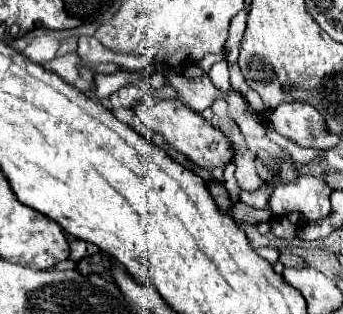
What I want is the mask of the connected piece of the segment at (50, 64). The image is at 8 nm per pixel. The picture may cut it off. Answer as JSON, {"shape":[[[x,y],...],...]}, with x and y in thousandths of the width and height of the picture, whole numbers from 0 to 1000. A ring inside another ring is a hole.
{"shape":[[[201,169],[201,175],[184,175],[184,182],[160,182],[155,194],[137,194],[125,201],[131,220],[166,232],[178,252],[190,252],[195,264],[219,264],[219,220],[230,213],[230,175],[219,169]]]}

